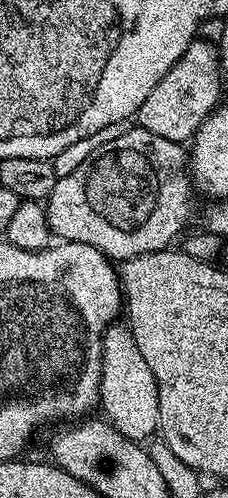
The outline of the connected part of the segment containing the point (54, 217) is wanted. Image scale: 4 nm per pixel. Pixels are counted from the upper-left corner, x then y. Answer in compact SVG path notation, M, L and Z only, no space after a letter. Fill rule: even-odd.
M136 124L129 128L123 136L118 136L118 140L110 140L107 144L102 144L102 148L98 148L82 165L74 168L74 172L70 172L70 176L62 176L56 179L54 192L50 192L50 196L46 200L48 223L57 239L90 244L101 250L107 258L113 260L137 258L155 250L169 249L173 245L172 238L178 237L177 239L179 239L185 233L184 225L187 224L188 217L192 214L192 194L194 195L194 183L190 177L190 158L185 147L181 143L166 140L163 136L154 136L154 132L146 132L146 128Z

